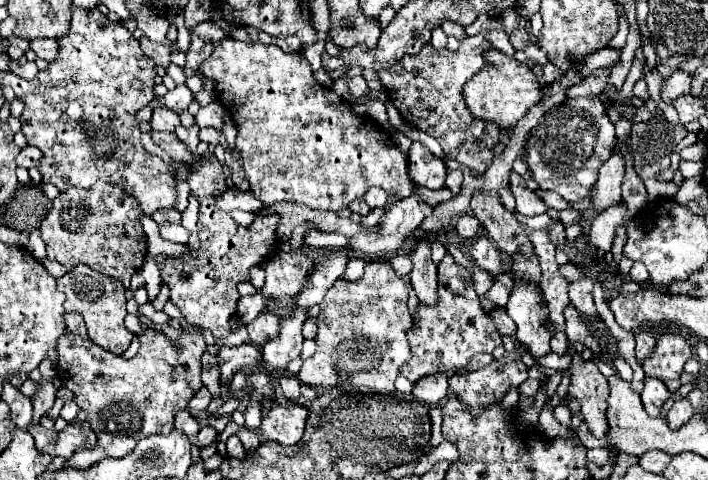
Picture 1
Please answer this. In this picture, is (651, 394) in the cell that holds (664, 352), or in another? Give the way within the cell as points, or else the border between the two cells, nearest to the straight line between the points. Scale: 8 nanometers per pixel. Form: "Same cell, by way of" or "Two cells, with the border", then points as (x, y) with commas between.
Two cells, with the border (647, 377), (657, 378), (658, 380), (661, 380), (661, 383), (666, 384), (668, 390), (673, 393)

